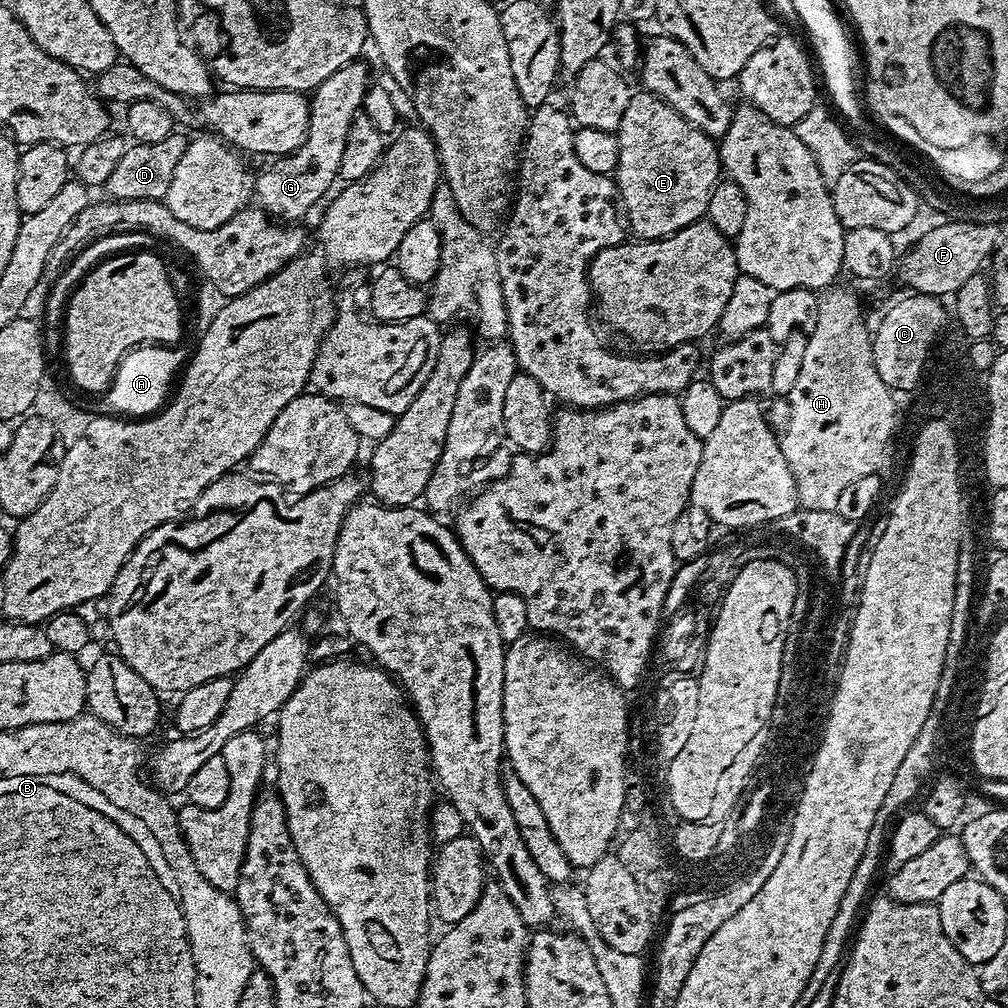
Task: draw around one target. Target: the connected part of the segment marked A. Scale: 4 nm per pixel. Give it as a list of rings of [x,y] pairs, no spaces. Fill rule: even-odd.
[[[147,344],[128,352],[120,361],[116,376],[106,390],[104,398],[110,408],[108,410],[126,418],[144,418],[157,413],[169,397],[172,375],[187,361],[187,351],[182,349],[180,346]]]

